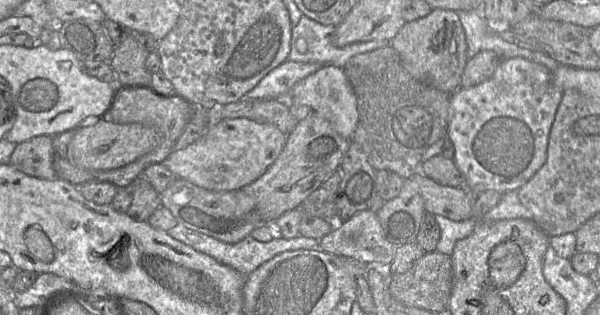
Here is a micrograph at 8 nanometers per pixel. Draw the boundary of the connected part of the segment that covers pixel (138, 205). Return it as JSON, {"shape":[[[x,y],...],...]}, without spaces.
{"shape":[[[140,176],[128,188],[119,188],[119,189],[129,189],[132,195],[132,203],[126,213],[136,221],[142,221],[142,222],[148,221],[153,212],[159,206],[161,206],[160,194],[154,189],[152,184],[144,177]]]}

